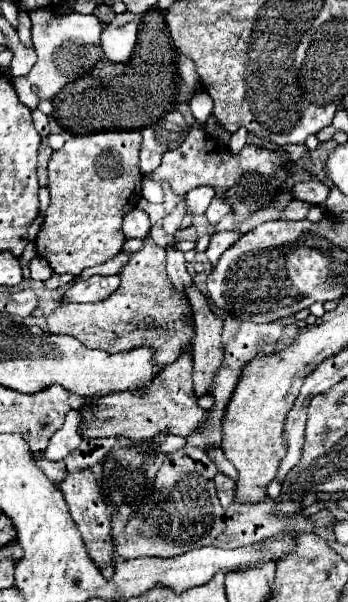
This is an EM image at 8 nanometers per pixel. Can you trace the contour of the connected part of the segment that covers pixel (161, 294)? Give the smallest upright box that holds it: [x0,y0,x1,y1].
[45,238,193,364]

